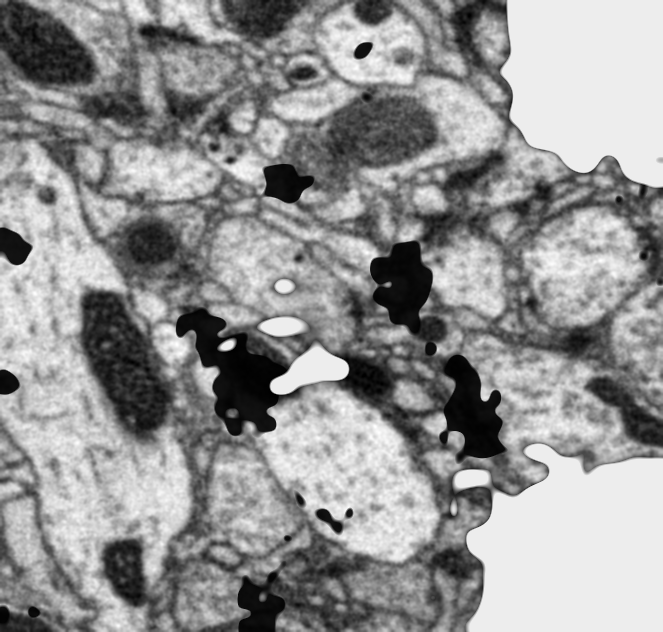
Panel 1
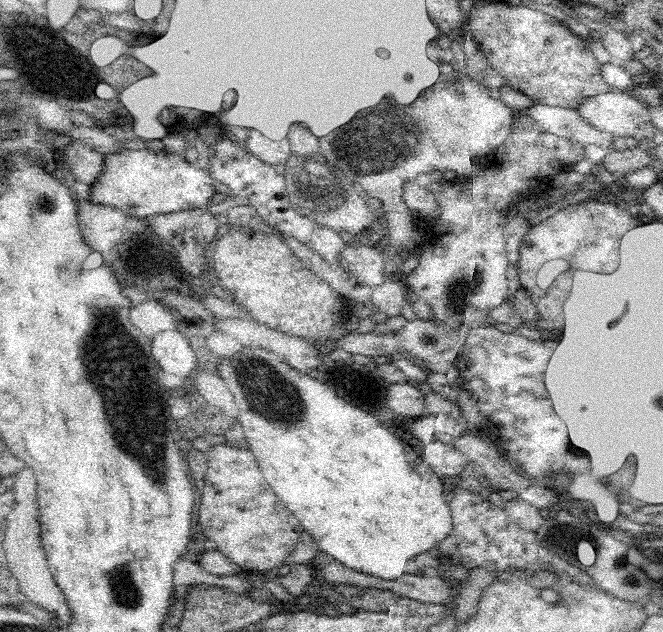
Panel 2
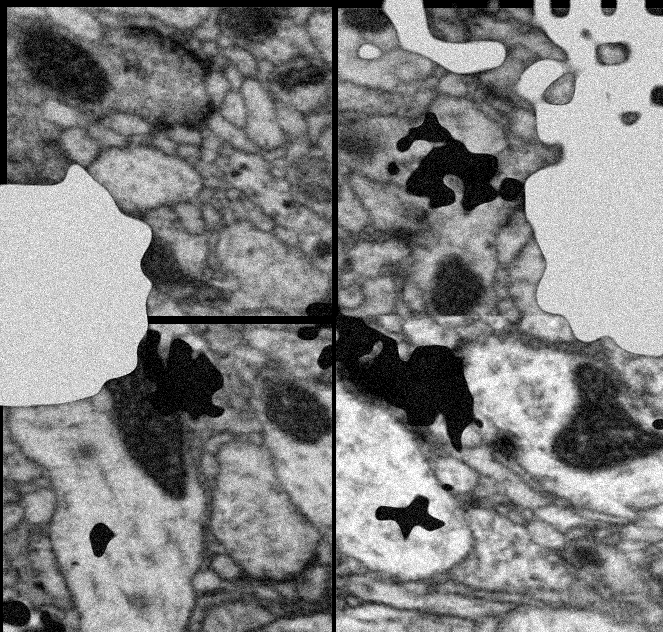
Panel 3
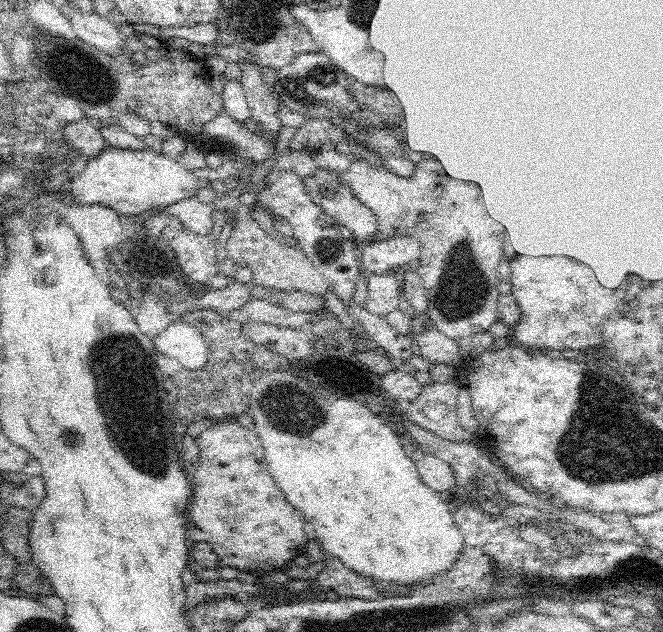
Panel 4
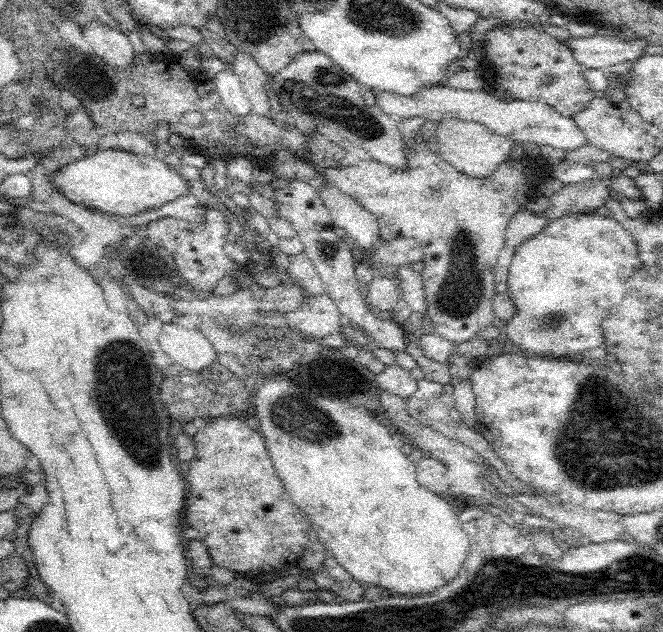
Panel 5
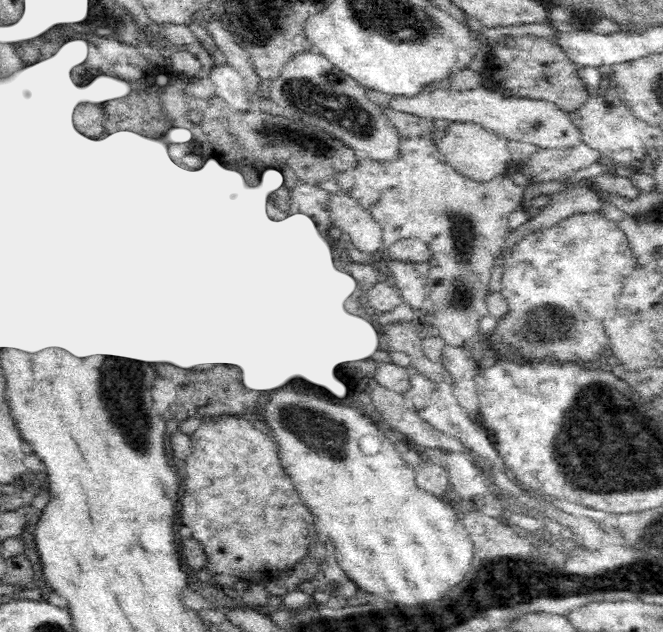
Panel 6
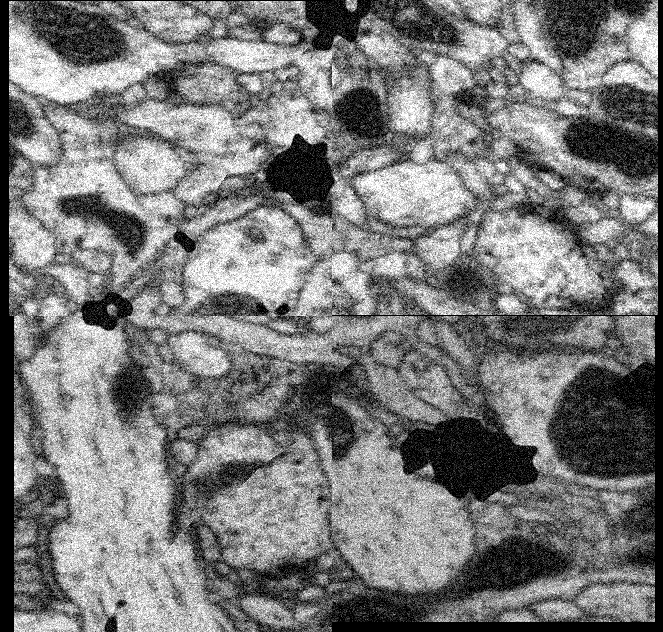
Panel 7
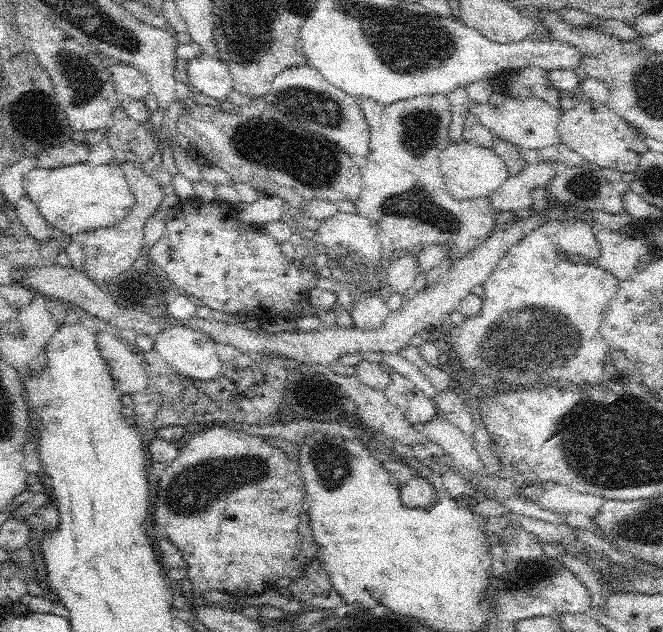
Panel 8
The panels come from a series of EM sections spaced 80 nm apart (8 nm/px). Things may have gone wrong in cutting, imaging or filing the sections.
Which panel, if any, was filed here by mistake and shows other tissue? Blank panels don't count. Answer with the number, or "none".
none

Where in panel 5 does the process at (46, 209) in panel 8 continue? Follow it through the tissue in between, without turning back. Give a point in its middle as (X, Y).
(113, 180)

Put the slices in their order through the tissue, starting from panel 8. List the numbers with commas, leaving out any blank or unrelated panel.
8, 7, 6, 5, 4, 3, 2, 1

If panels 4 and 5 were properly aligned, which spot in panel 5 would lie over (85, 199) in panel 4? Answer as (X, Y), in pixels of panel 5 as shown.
(85, 199)

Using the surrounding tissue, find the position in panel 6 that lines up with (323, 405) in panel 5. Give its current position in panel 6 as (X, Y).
(323, 405)

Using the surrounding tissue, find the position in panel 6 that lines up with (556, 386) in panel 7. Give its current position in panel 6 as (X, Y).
(557, 405)

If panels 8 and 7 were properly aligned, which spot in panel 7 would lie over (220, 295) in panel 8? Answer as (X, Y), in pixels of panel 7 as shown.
(547, 294)

